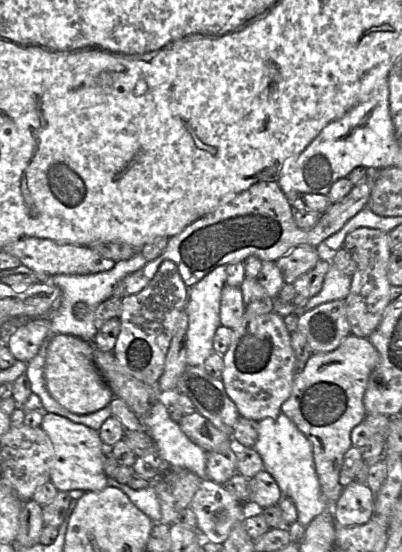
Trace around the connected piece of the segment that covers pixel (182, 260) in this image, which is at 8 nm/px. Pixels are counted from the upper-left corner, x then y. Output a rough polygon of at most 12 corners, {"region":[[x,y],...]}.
{"region":[[380,169],[299,228],[277,181],[260,181],[170,237],[112,297],[175,263],[187,288],[250,256],[316,247],[367,207]]}

